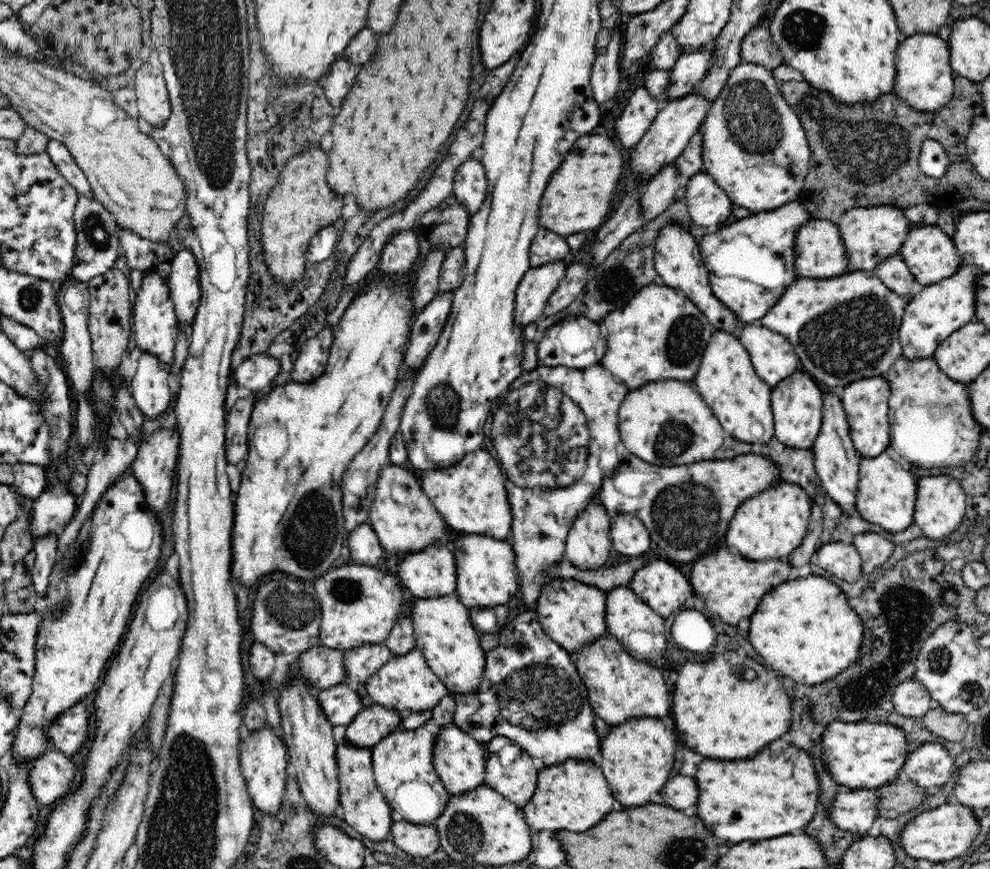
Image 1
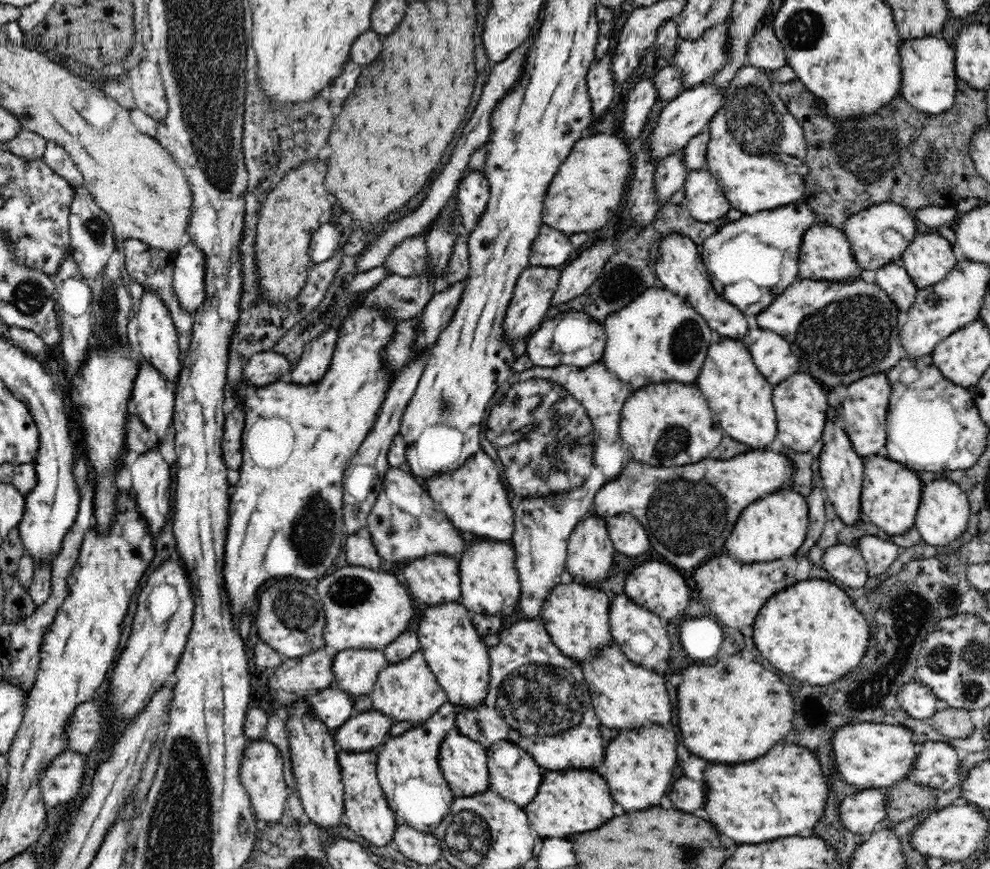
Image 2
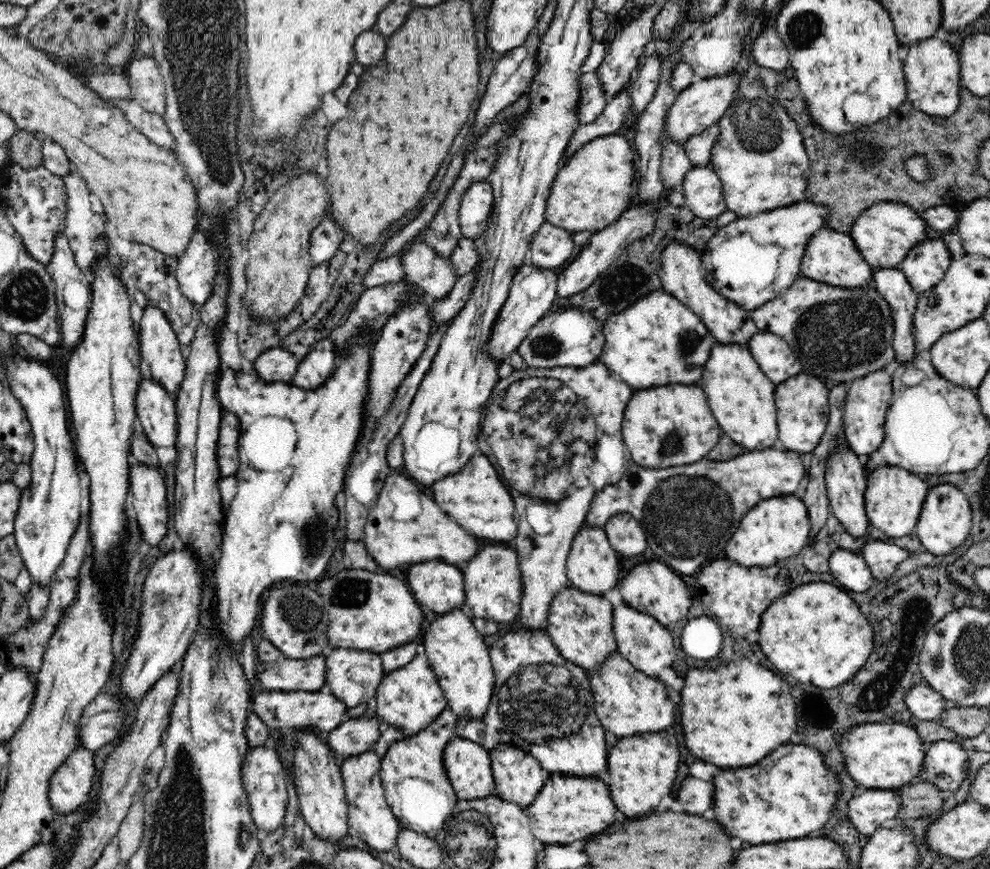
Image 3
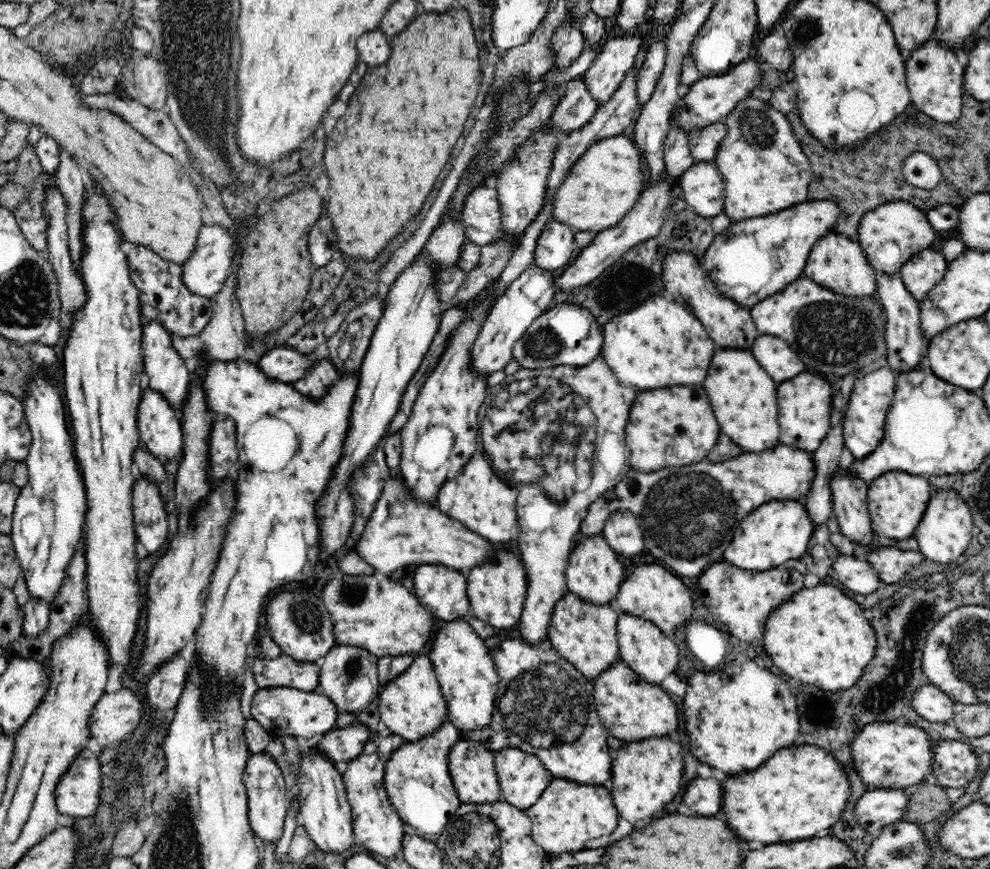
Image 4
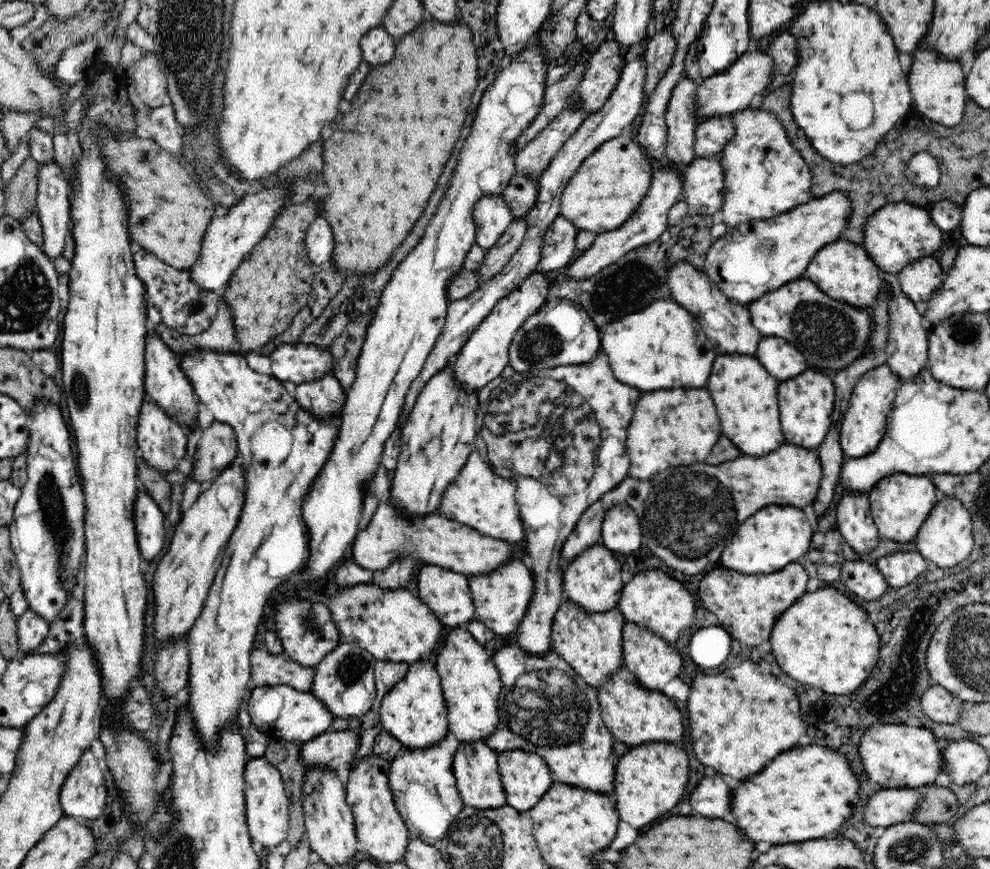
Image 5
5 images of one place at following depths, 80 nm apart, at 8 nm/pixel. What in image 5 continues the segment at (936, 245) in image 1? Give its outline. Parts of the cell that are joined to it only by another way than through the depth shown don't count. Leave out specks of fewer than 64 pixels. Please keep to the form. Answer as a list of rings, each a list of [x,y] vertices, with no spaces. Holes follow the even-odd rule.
[[[931,256],[910,262],[897,272],[902,293],[922,307],[938,291],[945,277],[940,260]]]

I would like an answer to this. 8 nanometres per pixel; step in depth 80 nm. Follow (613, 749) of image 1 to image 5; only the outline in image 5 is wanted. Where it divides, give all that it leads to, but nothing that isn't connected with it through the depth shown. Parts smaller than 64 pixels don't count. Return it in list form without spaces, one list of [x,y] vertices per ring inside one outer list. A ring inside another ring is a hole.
[[[646,742],[640,746],[630,747],[626,753],[617,758],[614,792],[616,807],[620,820],[628,822],[634,828],[642,828],[660,820],[668,810],[672,810],[688,788],[688,756],[684,747],[669,742]]]

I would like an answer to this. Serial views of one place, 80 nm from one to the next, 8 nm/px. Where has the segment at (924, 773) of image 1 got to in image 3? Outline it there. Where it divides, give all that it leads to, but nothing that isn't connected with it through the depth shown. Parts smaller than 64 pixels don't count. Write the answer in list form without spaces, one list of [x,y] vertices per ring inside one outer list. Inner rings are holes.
[[[938,740],[927,744],[922,770],[928,782],[940,790],[954,792],[968,778],[969,756],[958,740]]]

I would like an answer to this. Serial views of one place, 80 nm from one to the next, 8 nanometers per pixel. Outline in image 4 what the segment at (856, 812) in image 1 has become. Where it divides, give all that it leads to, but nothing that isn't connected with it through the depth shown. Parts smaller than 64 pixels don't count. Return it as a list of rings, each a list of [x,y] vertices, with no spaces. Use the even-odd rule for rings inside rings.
[[[872,788],[864,792],[864,798],[856,802],[858,823],[862,824],[862,829],[874,832],[902,821],[908,798],[910,795],[905,789]]]

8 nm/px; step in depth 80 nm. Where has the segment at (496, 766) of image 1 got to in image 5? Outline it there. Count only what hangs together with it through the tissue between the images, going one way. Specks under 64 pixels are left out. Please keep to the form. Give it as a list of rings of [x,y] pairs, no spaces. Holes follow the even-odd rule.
[[[502,751],[497,760],[506,802],[520,812],[534,808],[556,782],[546,760],[535,752]]]

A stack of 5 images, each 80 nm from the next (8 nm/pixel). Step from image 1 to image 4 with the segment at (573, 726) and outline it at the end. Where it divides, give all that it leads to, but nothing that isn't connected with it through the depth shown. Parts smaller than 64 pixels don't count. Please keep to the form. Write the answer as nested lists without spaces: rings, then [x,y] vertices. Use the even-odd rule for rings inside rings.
[[[520,638],[504,640],[491,650],[491,658],[499,676],[496,710],[486,728],[462,732],[459,734],[460,738],[481,742],[491,751],[514,747],[527,753],[534,753],[553,778],[571,780],[578,784],[606,786],[611,779],[613,754],[608,747],[609,730],[600,720],[595,708],[593,681],[563,659],[549,638],[540,645],[528,645]]]

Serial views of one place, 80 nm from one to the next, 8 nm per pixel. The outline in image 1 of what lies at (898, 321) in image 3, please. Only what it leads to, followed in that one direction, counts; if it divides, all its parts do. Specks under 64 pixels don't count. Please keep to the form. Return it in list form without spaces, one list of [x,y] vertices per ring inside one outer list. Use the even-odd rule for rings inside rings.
[[[900,253],[888,256],[882,264],[877,266],[877,269],[877,277],[884,286],[902,298],[911,299],[923,288],[917,283]]]

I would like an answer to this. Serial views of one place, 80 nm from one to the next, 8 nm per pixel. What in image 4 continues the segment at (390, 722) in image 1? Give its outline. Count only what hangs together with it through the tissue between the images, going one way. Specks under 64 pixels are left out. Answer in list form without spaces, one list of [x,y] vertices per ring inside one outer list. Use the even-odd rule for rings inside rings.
[[[352,722],[345,727],[336,727],[328,731],[323,736],[314,740],[313,744],[315,750],[319,750],[319,752],[328,756],[332,763],[338,764],[338,762],[350,762],[350,760],[360,756],[364,745],[370,741],[372,735],[374,734],[371,734],[370,729],[365,724]]]

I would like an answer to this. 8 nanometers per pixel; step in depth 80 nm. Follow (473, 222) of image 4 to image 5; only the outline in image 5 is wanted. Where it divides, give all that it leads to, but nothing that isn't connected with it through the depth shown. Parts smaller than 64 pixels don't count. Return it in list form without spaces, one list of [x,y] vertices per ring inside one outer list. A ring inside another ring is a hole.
[[[498,196],[480,198],[474,208],[476,244],[483,249],[492,248],[515,220],[512,210],[508,203]]]

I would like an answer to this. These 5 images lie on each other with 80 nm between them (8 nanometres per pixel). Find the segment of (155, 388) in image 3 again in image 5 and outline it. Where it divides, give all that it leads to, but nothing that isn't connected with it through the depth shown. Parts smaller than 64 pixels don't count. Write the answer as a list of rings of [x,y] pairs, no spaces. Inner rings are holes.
[[[146,398],[142,404],[137,424],[138,456],[158,472],[166,473],[178,469],[178,462],[186,456],[188,432],[172,416],[166,414],[153,400]]]

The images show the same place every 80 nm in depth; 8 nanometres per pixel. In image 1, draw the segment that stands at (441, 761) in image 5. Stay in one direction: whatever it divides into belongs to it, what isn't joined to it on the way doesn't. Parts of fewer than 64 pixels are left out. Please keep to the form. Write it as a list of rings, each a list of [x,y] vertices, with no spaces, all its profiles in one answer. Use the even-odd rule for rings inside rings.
[[[448,694],[432,710],[432,717],[416,729],[394,730],[372,746],[373,772],[380,792],[392,809],[393,820],[405,820],[410,824],[435,824],[438,816],[446,810],[451,793],[442,783],[433,766],[434,742],[440,728],[454,720],[455,696]]]

